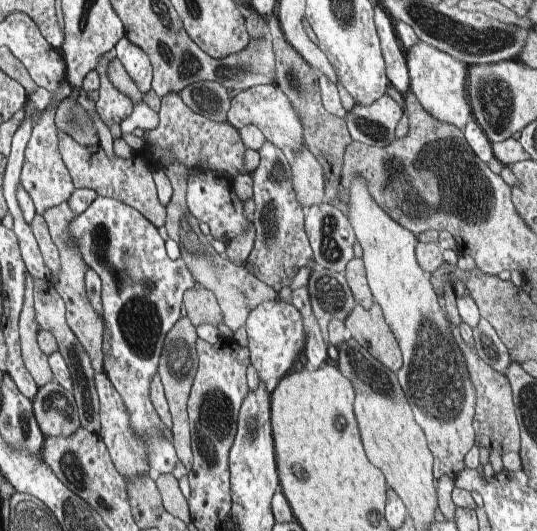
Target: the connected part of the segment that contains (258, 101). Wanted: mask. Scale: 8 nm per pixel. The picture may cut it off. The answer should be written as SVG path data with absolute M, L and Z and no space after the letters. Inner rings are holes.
M276 84L254 86L241 91L231 100L230 109L227 111L226 122L238 130L241 127L252 124L256 126L264 137L274 146L289 149L296 153L302 149L305 142L304 127L301 119L294 111L293 104L289 102L285 92L278 89Z

